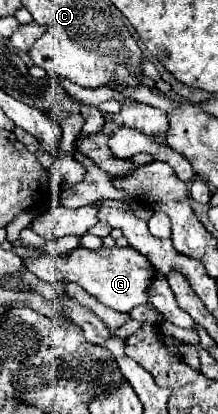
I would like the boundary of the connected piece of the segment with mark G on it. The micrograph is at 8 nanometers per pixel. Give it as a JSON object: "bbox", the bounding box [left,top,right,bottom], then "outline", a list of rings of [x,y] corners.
{"bbox":[23,247,153,313],"outline":[[[77,247],[75,251],[71,251],[71,255],[39,255],[23,259],[23,267],[27,267],[27,271],[31,271],[37,279],[45,283],[77,283],[99,303],[121,313],[149,303],[147,289],[153,281],[151,263],[133,247],[101,247],[95,251]]]}

